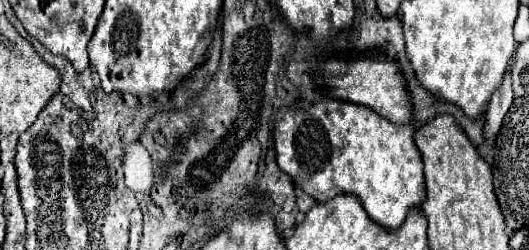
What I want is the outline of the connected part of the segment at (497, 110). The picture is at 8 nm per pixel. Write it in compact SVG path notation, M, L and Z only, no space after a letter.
M509 63L509 71L505 71L505 79L501 81L501 87L493 93L493 99L489 101L489 107L485 111L487 117L487 127L485 127L485 139L493 139L493 135L497 135L503 117L507 115L511 103L513 103L513 89L511 89L511 63Z

